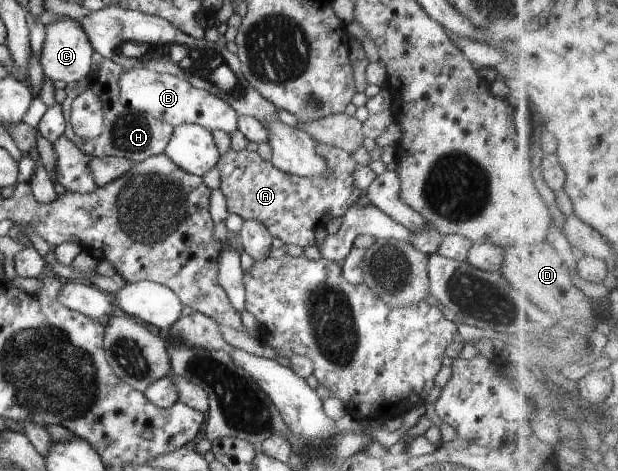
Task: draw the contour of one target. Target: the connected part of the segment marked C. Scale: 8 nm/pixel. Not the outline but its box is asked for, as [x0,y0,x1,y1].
[39,17,94,84]

